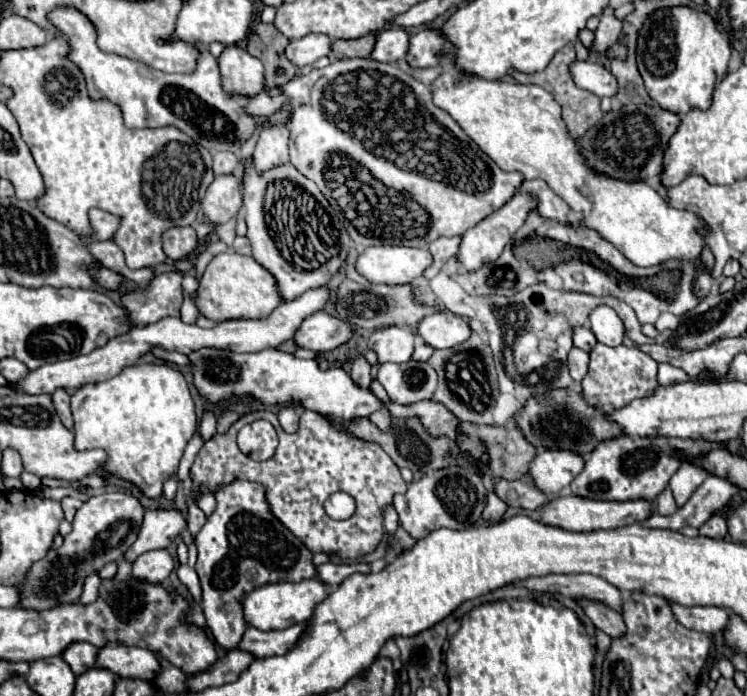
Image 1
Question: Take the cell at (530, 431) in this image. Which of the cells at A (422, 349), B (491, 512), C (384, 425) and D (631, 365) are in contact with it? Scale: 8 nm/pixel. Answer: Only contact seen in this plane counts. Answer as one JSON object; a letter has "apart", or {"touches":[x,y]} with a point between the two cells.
{"A":"apart","B":"apart","C":"apart","D":{"touches":[591,405]}}

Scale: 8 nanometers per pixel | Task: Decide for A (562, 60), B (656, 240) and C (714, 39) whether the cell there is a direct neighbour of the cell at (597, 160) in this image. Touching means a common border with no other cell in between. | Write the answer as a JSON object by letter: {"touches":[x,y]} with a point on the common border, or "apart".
{"A":{"touches":[590,127]},"B":{"touches":[604,176]},"C":{"touches":[667,109]}}

